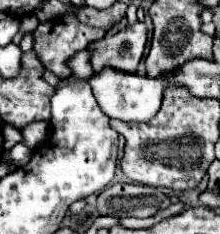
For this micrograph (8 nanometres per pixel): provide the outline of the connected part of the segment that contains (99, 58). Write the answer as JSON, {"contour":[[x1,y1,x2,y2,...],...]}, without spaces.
{"contour":[[135,22,133,26,125,26,117,32,103,36,101,40,89,42,91,50,91,66,93,74,99,74,103,68,123,70,133,74,139,66,147,42,147,28,143,22]]}

